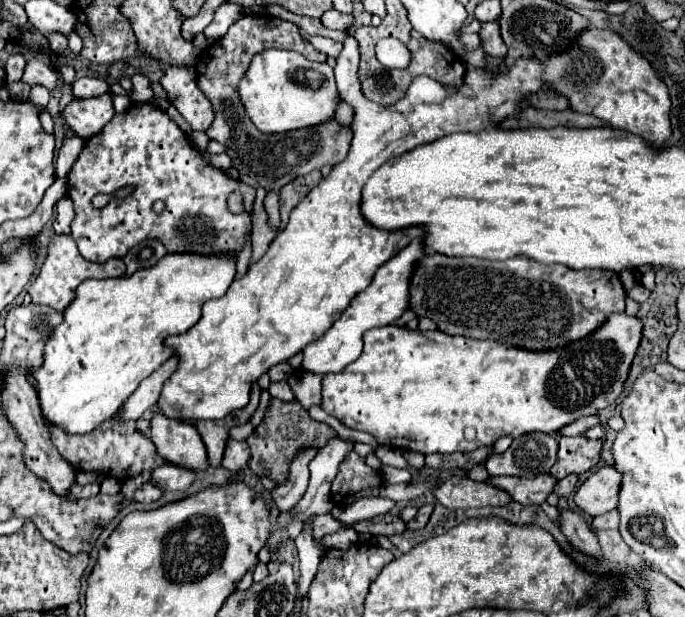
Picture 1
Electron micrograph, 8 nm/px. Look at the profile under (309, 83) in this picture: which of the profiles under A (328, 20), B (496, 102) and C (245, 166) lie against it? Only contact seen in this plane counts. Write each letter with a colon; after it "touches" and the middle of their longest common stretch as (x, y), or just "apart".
A: apart
B: touches (336, 83)
C: touches (244, 105)

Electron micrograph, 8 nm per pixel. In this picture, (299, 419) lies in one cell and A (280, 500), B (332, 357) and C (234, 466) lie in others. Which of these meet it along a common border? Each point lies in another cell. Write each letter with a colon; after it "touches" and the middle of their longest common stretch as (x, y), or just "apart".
A: touches (292, 462)
B: apart
C: touches (250, 453)

